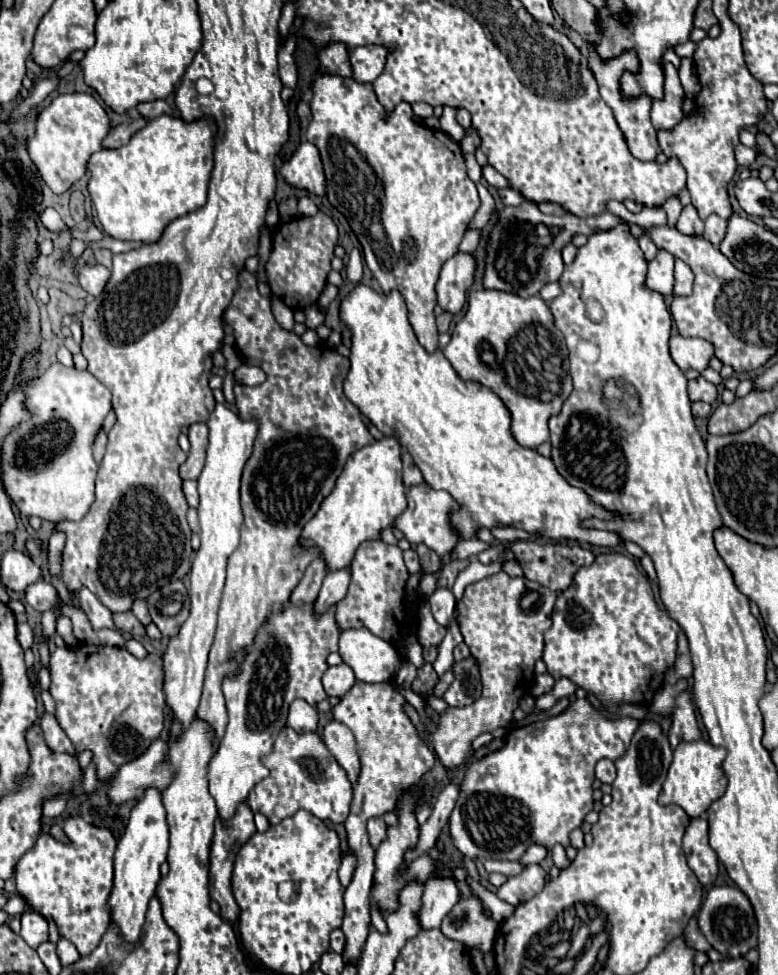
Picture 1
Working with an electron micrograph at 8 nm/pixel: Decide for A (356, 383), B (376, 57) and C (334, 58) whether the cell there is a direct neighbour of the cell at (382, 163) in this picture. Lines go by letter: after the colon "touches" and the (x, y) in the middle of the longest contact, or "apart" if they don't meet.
A: touches (405, 305)
B: touches (360, 81)
C: touches (335, 74)

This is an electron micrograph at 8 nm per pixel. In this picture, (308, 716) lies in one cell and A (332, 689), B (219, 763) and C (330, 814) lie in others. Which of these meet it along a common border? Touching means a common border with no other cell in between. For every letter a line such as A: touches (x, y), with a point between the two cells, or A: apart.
A: apart
B: touches (296, 699)
C: touches (299, 731)

